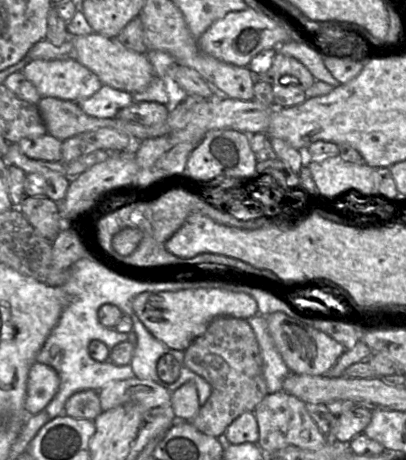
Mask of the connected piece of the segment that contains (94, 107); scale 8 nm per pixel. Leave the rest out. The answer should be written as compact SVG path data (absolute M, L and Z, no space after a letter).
M103 85L94 95L77 102L88 115L96 118L115 118L118 112L131 105L133 94Z

